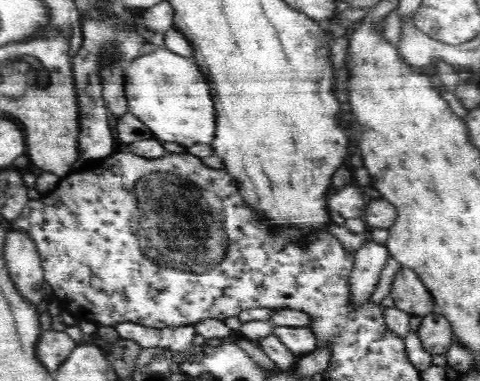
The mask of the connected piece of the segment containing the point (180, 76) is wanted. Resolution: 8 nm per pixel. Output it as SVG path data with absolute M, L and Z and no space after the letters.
M168 48L154 49L127 65L125 92L128 110L137 115L159 141L172 141L185 148L209 145L215 137L215 108L211 89L193 59L181 57Z

